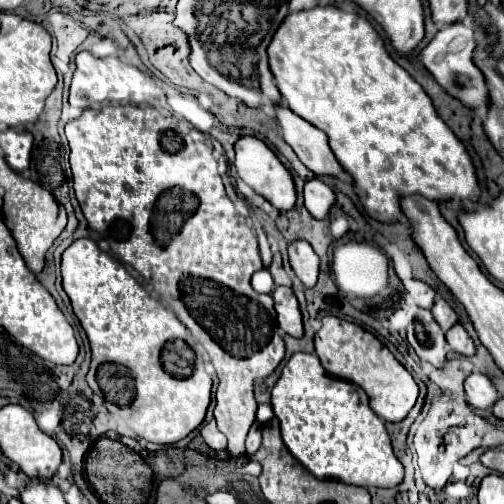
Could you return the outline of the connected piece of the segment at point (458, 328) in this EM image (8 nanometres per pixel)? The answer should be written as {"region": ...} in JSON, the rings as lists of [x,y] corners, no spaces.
{"region":[[[456,322],[448,332],[446,332],[446,342],[450,344],[450,348],[458,354],[464,354],[464,356],[474,356],[476,352],[476,346],[472,342],[472,338],[468,336],[468,332],[464,330],[464,326],[460,322]]]}

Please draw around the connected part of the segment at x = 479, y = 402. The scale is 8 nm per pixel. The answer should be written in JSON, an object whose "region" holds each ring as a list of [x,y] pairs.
{"region":[[[472,372],[472,376],[466,378],[464,382],[466,388],[466,396],[468,402],[480,410],[488,410],[494,406],[494,402],[498,400],[498,392],[494,388],[494,384],[490,382],[490,378],[482,372]]]}

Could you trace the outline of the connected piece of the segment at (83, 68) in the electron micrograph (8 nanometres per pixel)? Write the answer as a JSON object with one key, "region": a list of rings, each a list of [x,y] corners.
{"region":[[[78,52],[76,54],[76,70],[70,86],[70,106],[76,108],[90,108],[94,102],[104,100],[128,100],[132,104],[150,104],[160,106],[164,100],[162,88],[146,74],[142,74],[138,68],[120,62],[118,58],[94,58],[90,52]]]}

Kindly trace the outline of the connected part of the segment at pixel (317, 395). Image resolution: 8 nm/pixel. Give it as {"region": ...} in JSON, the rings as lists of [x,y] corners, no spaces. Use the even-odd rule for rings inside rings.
{"region":[[[296,352],[290,356],[286,366],[282,368],[278,382],[272,388],[272,410],[274,410],[274,416],[280,420],[280,432],[282,432],[282,440],[286,448],[316,478],[320,480],[332,478],[344,484],[356,484],[364,488],[368,486],[394,488],[402,482],[404,466],[394,456],[384,422],[372,412],[366,392],[350,380],[342,380],[328,374],[322,368],[316,354]]]}

